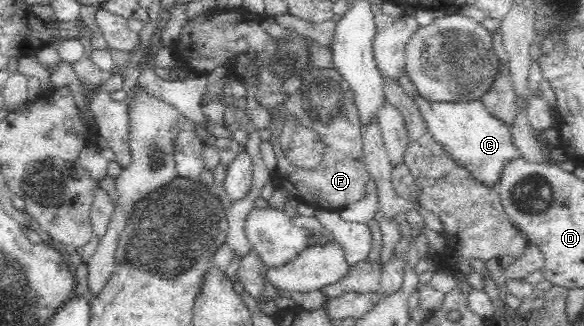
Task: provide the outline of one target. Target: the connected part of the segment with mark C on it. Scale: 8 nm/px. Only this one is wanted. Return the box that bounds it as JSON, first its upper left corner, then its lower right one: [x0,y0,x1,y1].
[413,93,523,190]

